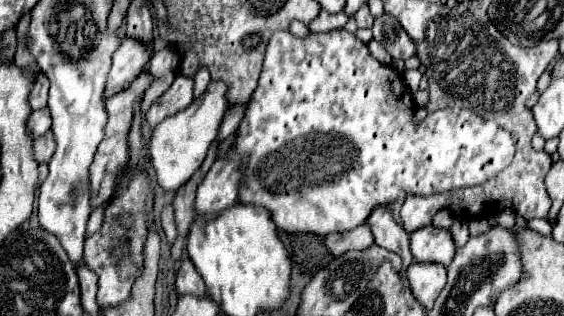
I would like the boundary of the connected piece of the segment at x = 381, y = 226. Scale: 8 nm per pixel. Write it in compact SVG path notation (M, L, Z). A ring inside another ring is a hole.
M389 208L373 210L367 224L373 232L377 246L383 246L383 248L387 248L403 258L403 268L400 271L400 275L403 276L407 268L413 263L413 256L409 252L409 234L401 226L397 226L397 222L391 218Z

